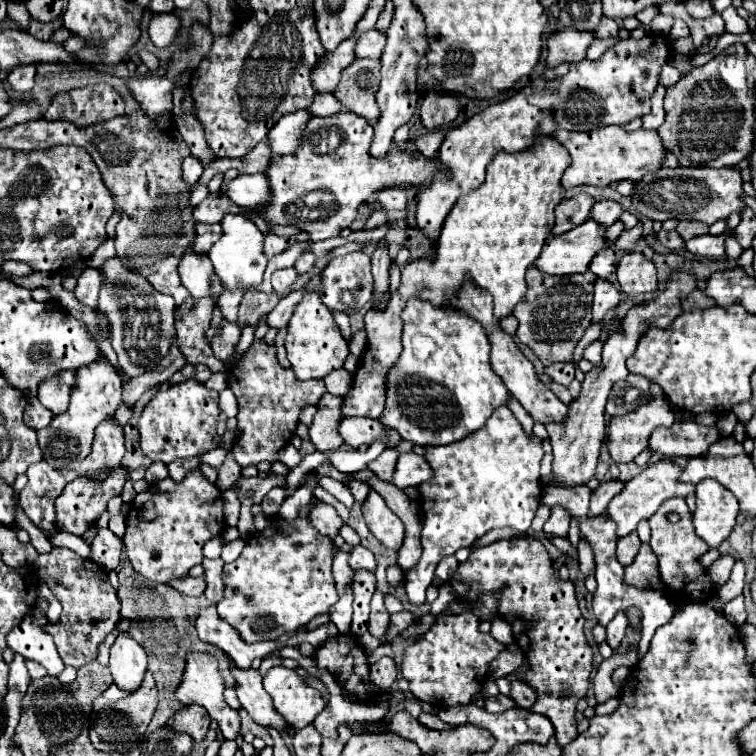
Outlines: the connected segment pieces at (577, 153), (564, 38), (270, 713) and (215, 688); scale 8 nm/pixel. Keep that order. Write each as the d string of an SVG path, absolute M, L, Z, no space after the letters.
M602 127L594 129L590 133L572 133L572 131L554 131L552 137L564 145L572 157L572 163L562 175L562 187L572 189L580 183L590 185L610 185L614 181L632 179L640 181L646 173L655 173L660 169L660 163L664 159L664 147L656 131L638 129L632 133L626 133L622 127Z
M560 29L548 39L548 57L546 63L556 67L560 63L580 63L586 57L586 49L596 39L590 31L578 29Z
M232 659L228 661L230 673L236 679L236 693L242 703L242 707L248 711L248 715L258 723L258 725L270 725L276 727L278 731L288 731L284 719L274 711L272 699L266 693L262 685L262 675L256 669L240 669Z
M190 653L188 655L188 665L186 665L186 671L184 671L184 677L182 677L182 683L176 691L176 697L184 703L184 705L202 705L206 707L206 711L210 713L210 717L218 723L220 727L220 733L224 735L224 739L228 741L234 741L238 739L240 735L240 717L238 717L238 711L228 707L224 703L224 679L220 677L220 671L218 671L218 661L214 657L210 657L208 653Z

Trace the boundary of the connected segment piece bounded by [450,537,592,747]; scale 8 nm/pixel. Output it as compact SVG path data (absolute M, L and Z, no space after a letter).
M534 537L494 541L476 549L466 563L460 563L450 583L462 601L474 601L486 591L502 589L498 615L512 625L514 637L530 661L530 669L520 675L520 679L528 681L538 693L532 711L552 721L560 747L576 739L576 703L586 697L592 671L592 647L584 635L584 617L574 597L574 585L572 581L562 581L560 575L552 571L552 559L544 545Z

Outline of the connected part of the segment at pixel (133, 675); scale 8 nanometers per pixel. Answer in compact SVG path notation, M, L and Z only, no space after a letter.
M120 633L110 649L110 671L122 691L134 693L140 689L146 671L146 653L128 633Z

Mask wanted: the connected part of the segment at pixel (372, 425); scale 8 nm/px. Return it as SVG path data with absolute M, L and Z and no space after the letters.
M344 417L340 423L340 435L344 439L344 443L352 445L352 447L360 447L360 445L372 445L374 441L386 437L388 449L396 449L402 439L400 435L396 435L396 431L384 431L384 425L378 419L370 419L370 417Z

